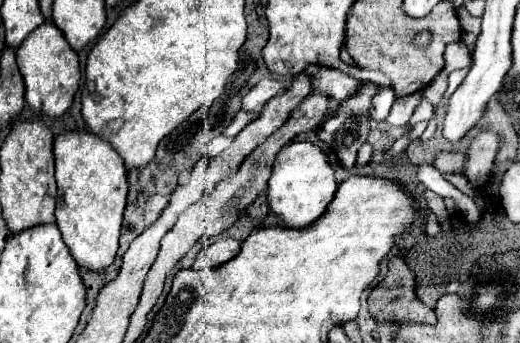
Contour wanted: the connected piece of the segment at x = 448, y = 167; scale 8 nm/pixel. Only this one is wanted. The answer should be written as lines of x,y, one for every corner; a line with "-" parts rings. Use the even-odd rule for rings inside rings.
438,152
436,158
434,158
434,166
440,170
440,172
456,172
462,168
464,164
464,154
458,154
458,152

